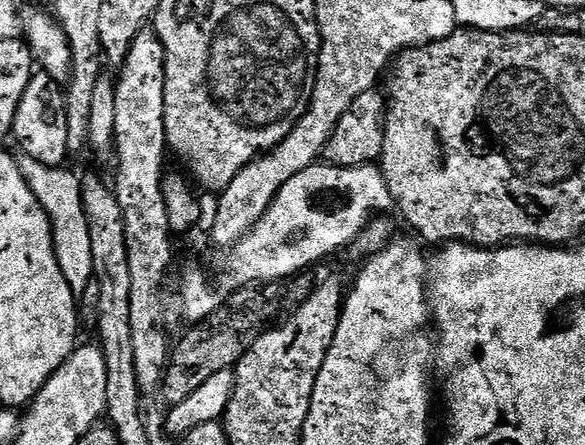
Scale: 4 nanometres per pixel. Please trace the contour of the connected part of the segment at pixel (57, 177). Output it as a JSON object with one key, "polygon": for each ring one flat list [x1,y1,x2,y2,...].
{"polygon":[[22,155,20,159,22,174,26,176,36,201,50,218,50,228,56,249,56,261,60,261,60,273,64,273,64,281,68,281,68,289,76,297,82,297,86,290,91,290,94,270,92,269,92,241,88,237,88,217,84,217,84,201,82,200,82,180,79,172,66,171,65,166,49,167,40,165,32,157]]}

